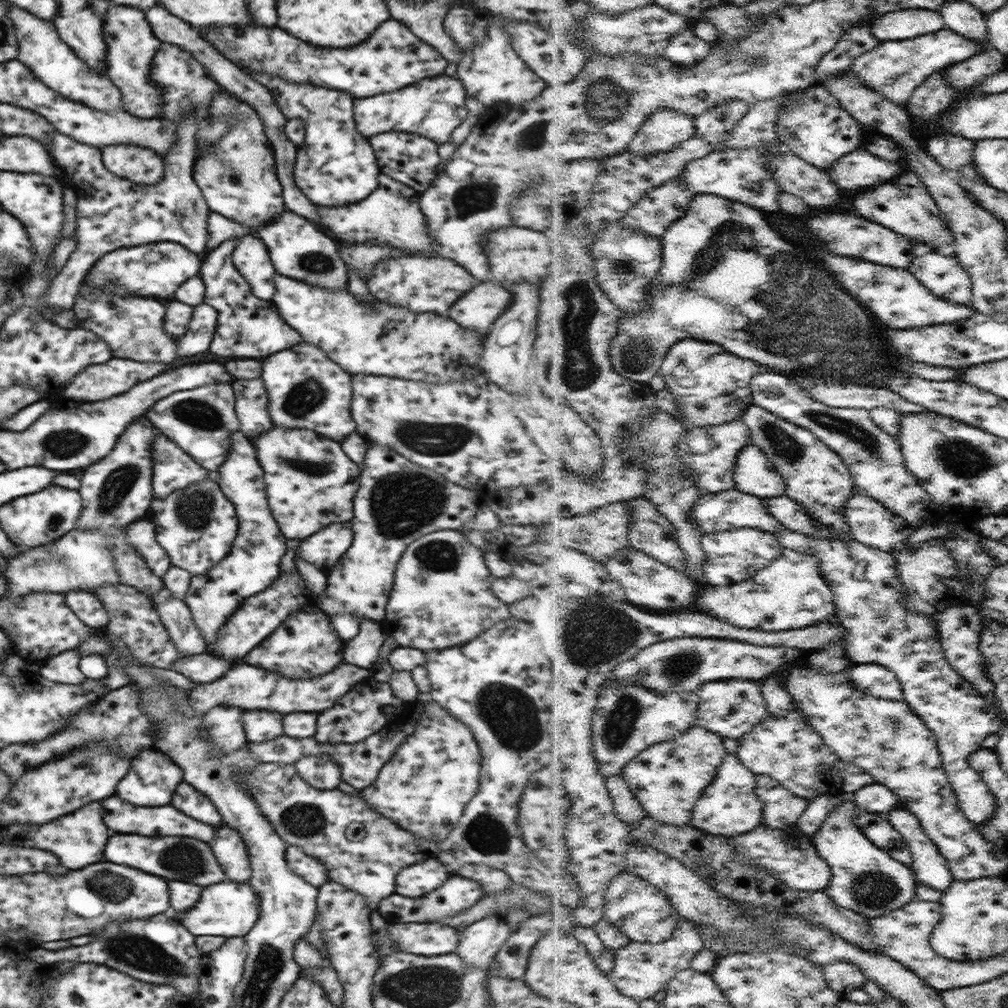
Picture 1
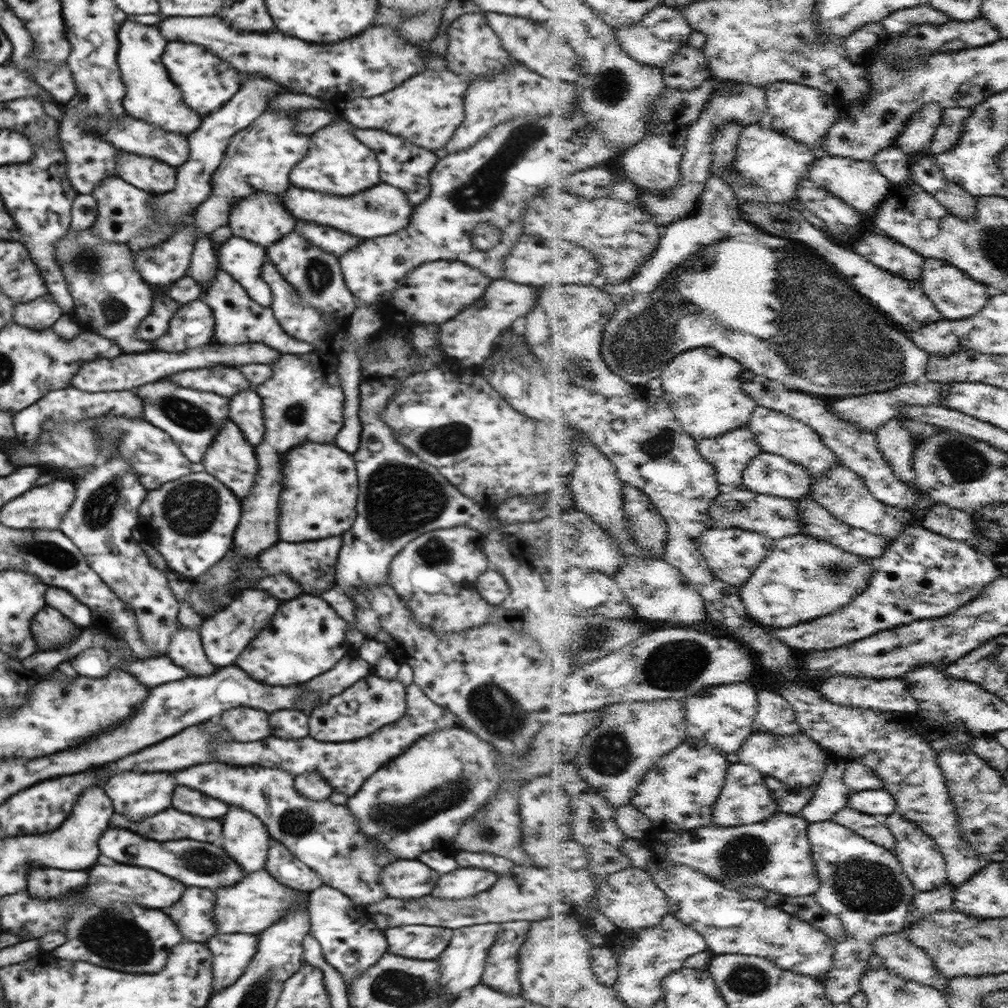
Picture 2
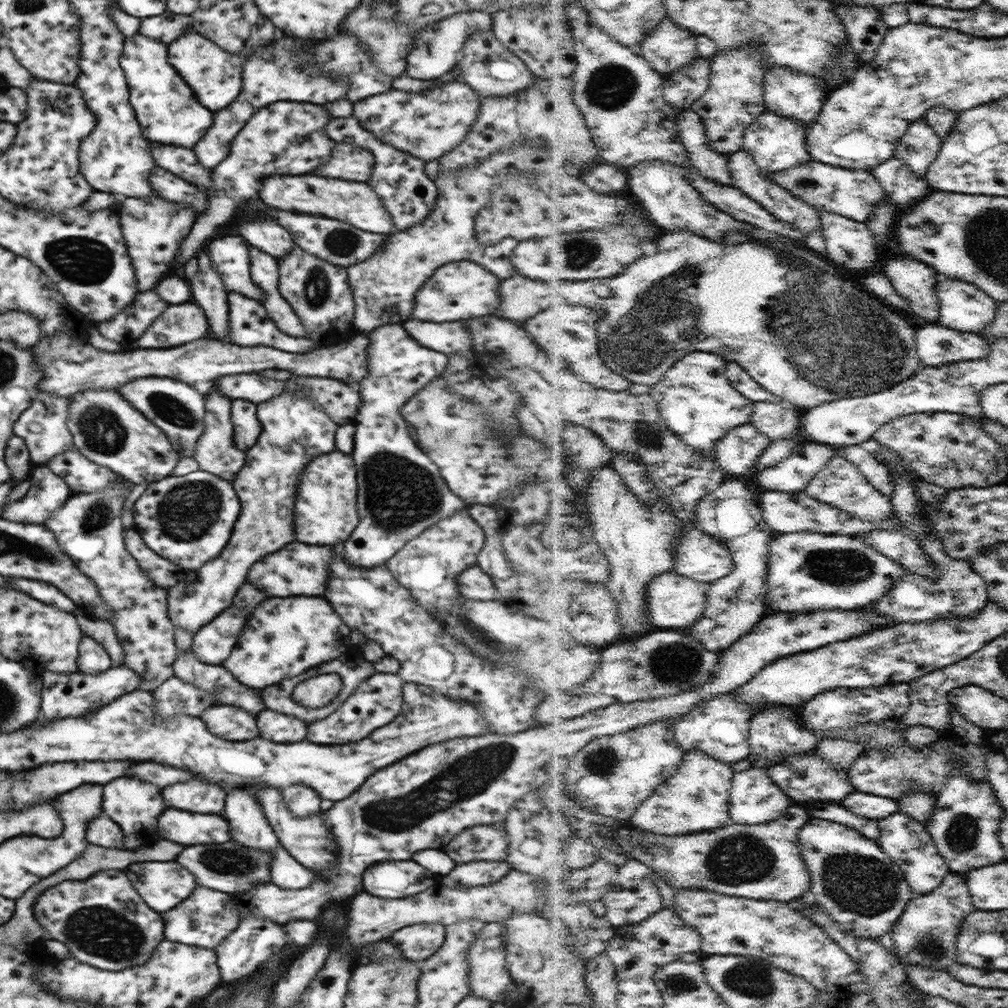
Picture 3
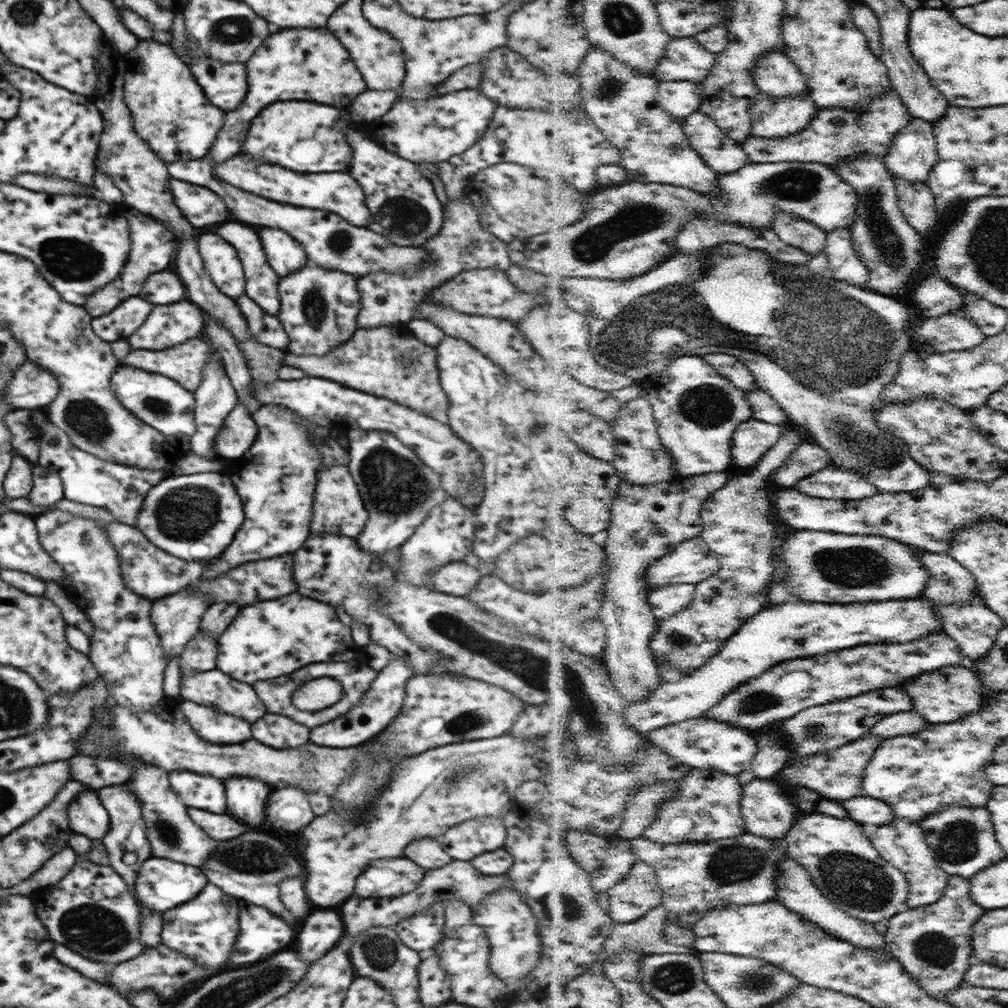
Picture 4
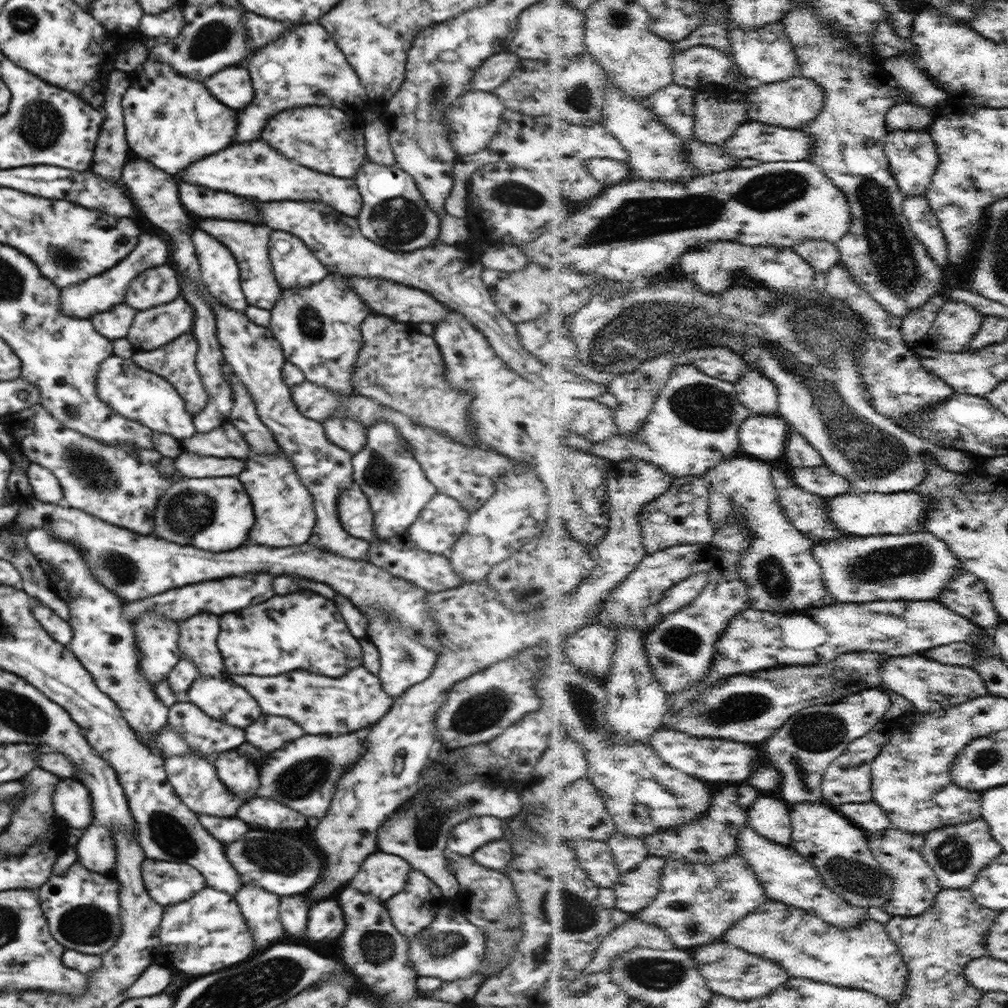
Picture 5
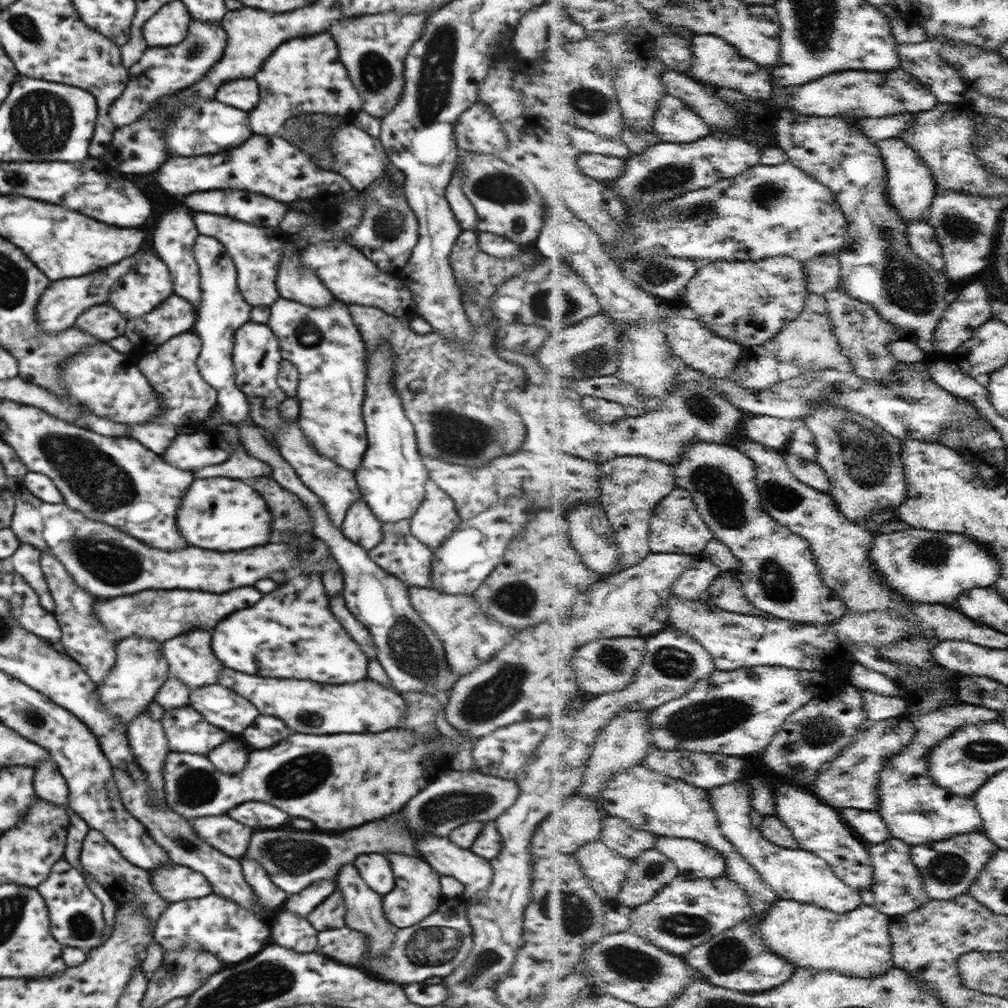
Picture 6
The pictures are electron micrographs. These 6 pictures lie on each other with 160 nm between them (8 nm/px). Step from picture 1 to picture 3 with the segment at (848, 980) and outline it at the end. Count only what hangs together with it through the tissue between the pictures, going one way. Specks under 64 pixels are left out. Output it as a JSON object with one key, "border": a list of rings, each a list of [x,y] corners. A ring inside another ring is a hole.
{"border":[[[813,817],[801,832],[802,854],[805,855],[813,874],[813,888],[810,895],[824,909],[829,910],[837,921],[853,935],[878,939],[882,934],[891,934],[898,921],[916,896],[913,886],[906,878],[902,867],[880,846],[879,841],[868,838],[854,827]]]}

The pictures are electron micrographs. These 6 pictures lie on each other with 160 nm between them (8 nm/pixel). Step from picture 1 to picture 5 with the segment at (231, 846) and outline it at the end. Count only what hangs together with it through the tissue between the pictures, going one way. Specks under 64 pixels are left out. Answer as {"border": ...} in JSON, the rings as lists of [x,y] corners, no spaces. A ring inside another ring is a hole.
{"border":[[[232,750],[218,753],[217,756],[216,762],[212,764],[215,766],[219,778],[222,778],[221,781],[232,792],[244,794],[240,798],[244,799],[245,802],[256,797],[254,792],[256,792],[259,784],[259,772],[256,770],[256,766],[248,758],[240,756],[238,752],[232,752]],[[250,792],[252,792],[252,796],[246,796]]]}

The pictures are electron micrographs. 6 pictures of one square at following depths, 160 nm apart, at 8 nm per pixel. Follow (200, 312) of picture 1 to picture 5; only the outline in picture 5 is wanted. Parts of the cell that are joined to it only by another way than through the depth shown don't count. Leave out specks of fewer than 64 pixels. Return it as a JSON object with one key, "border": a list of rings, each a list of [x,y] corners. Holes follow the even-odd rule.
{"border":[[[178,296],[174,302],[168,302],[166,306],[156,306],[156,308],[138,312],[128,336],[125,337],[134,346],[134,352],[154,350],[183,334],[190,333],[194,321],[192,305]]]}

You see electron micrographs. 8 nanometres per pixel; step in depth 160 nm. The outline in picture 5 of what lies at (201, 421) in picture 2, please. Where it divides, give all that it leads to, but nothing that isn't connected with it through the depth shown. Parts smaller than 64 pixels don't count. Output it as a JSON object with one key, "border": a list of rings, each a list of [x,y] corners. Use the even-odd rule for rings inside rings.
{"border":[[[114,354],[106,358],[95,374],[95,389],[98,398],[114,412],[156,433],[170,434],[180,441],[197,433],[193,418],[185,411],[185,402],[176,389],[165,378],[140,368],[131,358]]]}

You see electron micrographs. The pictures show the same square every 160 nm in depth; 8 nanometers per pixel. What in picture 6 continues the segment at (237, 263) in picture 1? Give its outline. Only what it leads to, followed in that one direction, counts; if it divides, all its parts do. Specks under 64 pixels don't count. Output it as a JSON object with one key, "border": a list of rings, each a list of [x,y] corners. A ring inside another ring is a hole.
{"border":[[[200,234],[200,236],[196,237],[196,242],[193,244],[193,255],[199,266],[201,288],[201,301],[196,308],[197,317],[192,328],[192,331],[202,341],[202,348],[196,361],[199,373],[212,388],[217,390],[217,404],[219,405],[224,423],[229,423],[230,425],[250,423],[251,410],[248,397],[237,387],[235,382],[236,373],[232,360],[232,349],[235,341],[235,333],[245,322],[250,321],[251,308],[253,306],[244,300],[242,293],[239,291],[237,270],[224,244],[214,237]]]}

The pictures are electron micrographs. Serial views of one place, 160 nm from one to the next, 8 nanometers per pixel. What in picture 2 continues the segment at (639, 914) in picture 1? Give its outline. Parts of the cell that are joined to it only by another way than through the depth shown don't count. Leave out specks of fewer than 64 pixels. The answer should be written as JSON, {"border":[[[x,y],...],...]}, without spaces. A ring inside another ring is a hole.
{"border":[[[634,865],[611,874],[601,884],[597,904],[622,930],[652,928],[660,925],[664,917],[670,914],[669,894],[650,871]]]}

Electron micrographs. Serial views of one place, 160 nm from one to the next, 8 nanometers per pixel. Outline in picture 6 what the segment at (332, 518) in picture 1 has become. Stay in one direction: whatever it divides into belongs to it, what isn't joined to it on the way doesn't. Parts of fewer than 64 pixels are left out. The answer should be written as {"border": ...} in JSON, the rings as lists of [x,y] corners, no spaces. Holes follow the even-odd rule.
{"border":[[[359,498],[349,506],[340,529],[348,540],[368,551],[382,540],[382,525],[383,522],[374,516],[366,502]]]}

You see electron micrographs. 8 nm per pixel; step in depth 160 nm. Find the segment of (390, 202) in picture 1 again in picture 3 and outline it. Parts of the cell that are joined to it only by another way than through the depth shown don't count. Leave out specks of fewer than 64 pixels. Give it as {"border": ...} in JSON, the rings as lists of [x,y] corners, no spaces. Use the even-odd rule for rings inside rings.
{"border":[[[270,176],[260,184],[260,198],[280,210],[316,214],[316,217],[349,222],[360,230],[391,234],[393,222],[374,189],[364,182],[324,178],[324,176]]]}

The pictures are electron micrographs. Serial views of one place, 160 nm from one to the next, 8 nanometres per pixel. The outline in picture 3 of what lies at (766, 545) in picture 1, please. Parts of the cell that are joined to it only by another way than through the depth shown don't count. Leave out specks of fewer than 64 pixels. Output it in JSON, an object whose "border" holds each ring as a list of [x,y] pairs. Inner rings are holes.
{"border":[[[702,527],[686,533],[678,547],[673,571],[682,576],[713,584],[736,570],[730,547]]]}

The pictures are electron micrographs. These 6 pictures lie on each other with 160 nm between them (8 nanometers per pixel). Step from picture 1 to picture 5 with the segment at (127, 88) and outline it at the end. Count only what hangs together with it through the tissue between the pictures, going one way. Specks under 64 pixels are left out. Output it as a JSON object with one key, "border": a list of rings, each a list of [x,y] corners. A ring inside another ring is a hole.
{"border":[[[147,57],[144,64],[137,71],[141,80],[132,80],[125,92],[121,105],[123,108],[123,121],[125,124],[125,138],[130,151],[150,162],[159,170],[174,176],[194,162],[216,154],[232,144],[232,139],[237,129],[237,114],[218,99],[207,89],[205,84],[180,76],[169,64],[157,62]]]}

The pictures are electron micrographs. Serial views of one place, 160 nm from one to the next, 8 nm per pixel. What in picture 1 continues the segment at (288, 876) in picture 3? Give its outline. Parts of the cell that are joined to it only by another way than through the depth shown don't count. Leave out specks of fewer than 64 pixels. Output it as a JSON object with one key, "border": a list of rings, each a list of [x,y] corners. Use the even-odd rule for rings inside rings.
{"border":[[[288,845],[285,859],[290,870],[316,888],[330,881],[326,867],[318,859],[308,856],[299,846]]]}

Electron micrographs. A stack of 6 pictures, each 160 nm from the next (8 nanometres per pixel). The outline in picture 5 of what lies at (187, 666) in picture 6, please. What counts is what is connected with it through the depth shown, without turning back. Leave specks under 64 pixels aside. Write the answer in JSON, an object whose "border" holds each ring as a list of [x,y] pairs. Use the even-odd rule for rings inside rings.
{"border":[[[203,612],[180,622],[178,649],[182,658],[194,663],[201,676],[223,676],[225,665],[217,646],[220,617]]]}

